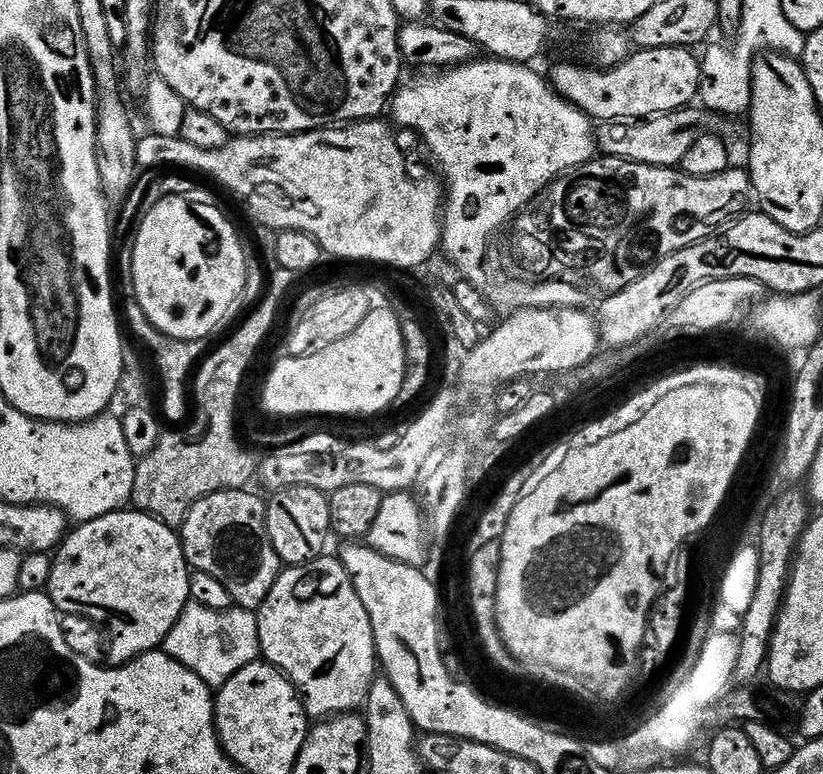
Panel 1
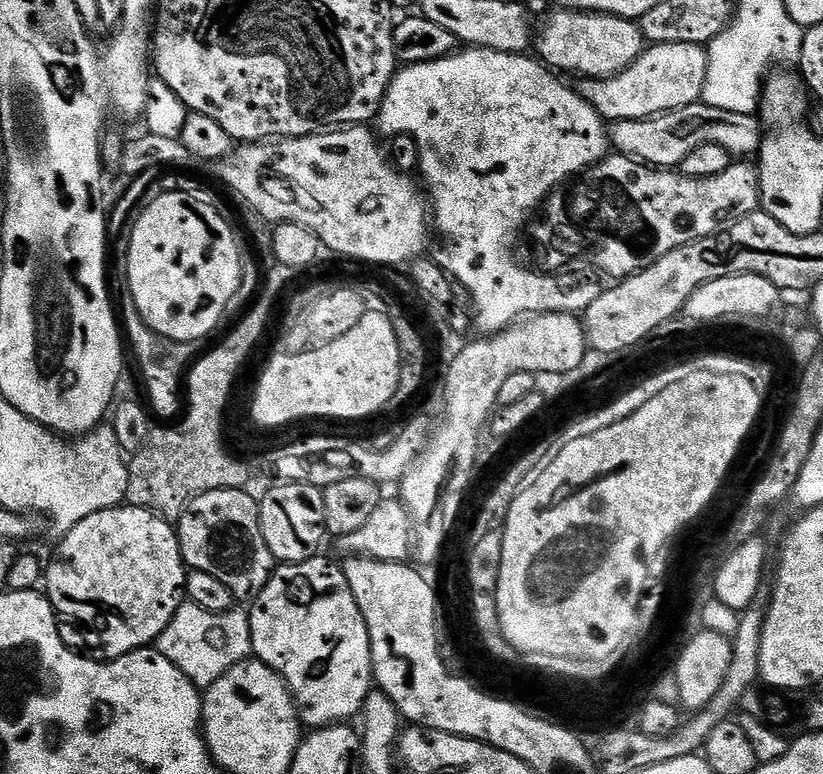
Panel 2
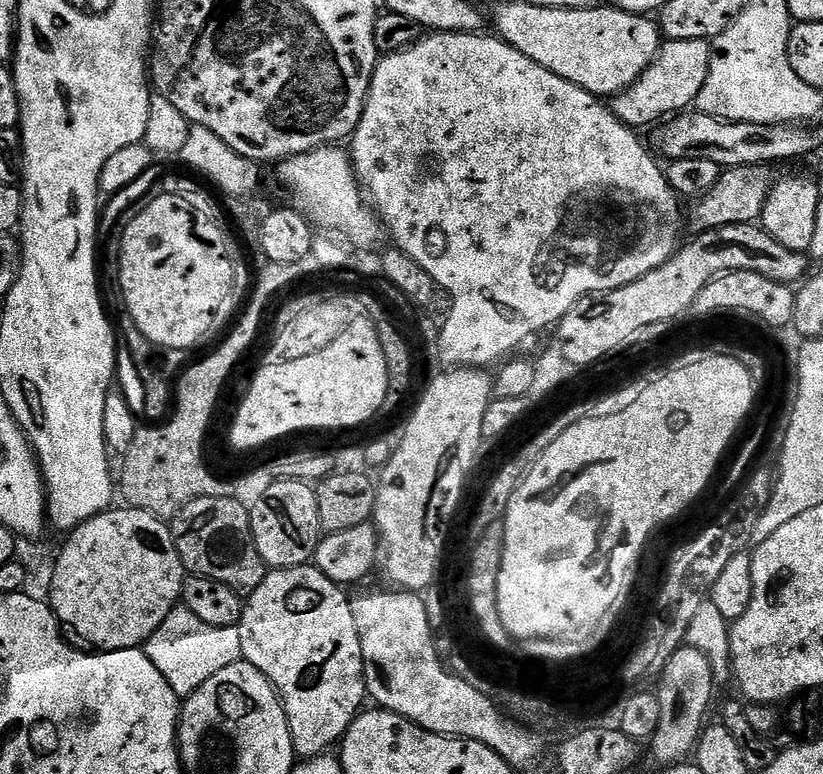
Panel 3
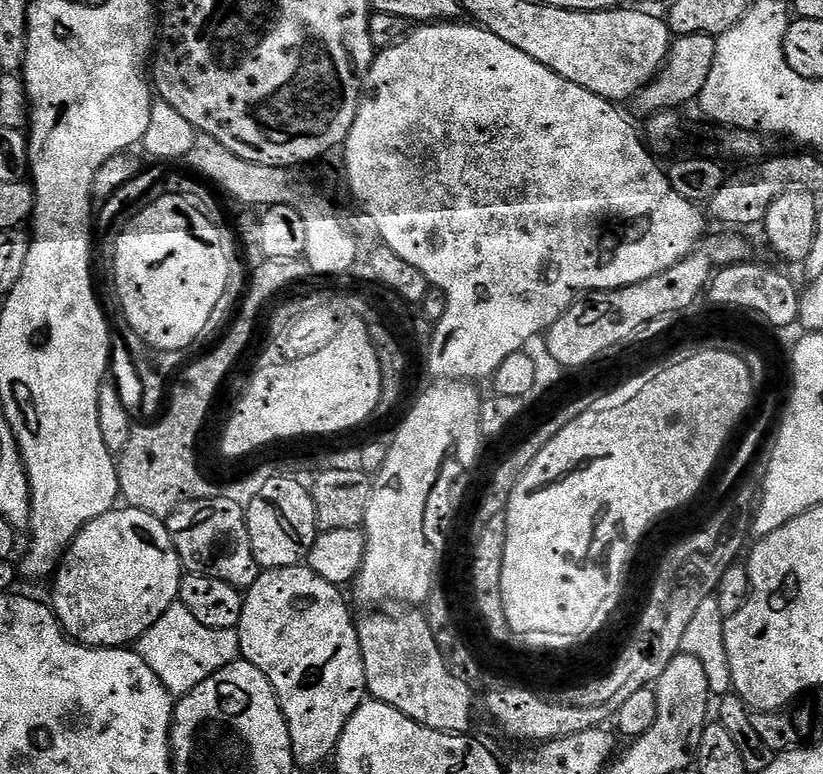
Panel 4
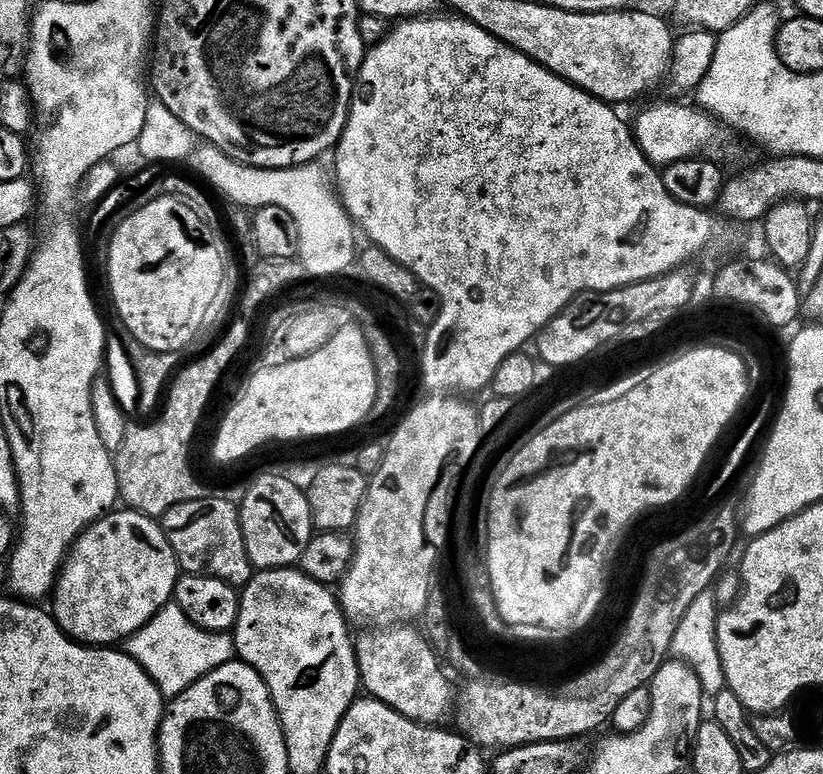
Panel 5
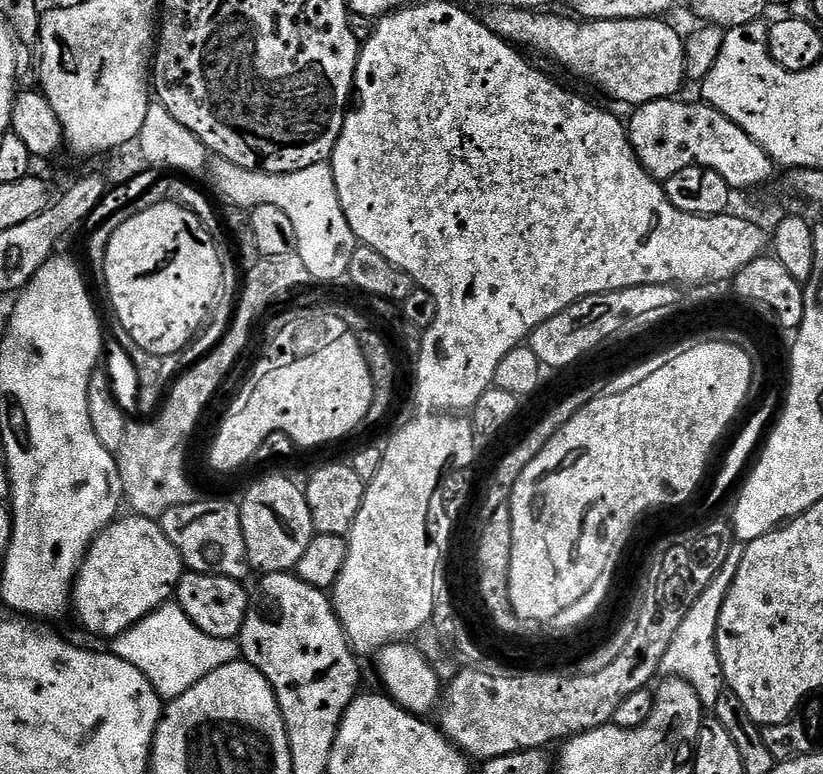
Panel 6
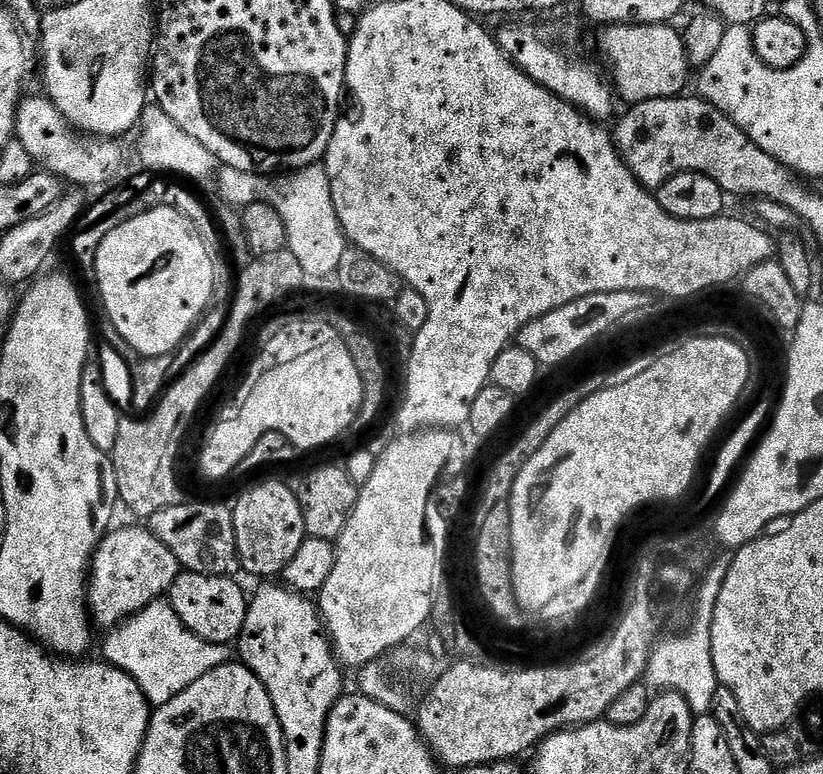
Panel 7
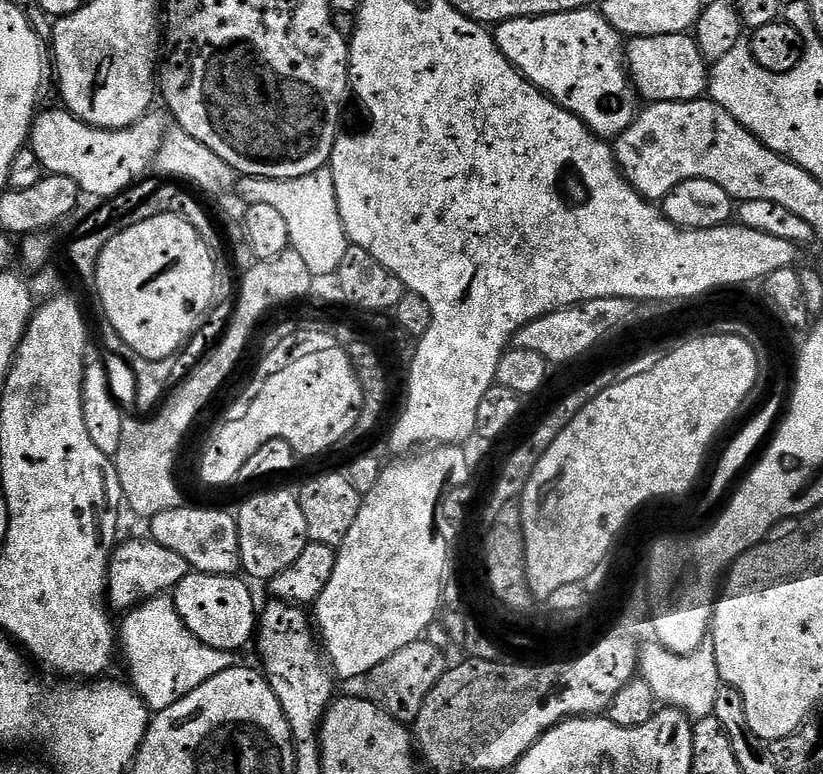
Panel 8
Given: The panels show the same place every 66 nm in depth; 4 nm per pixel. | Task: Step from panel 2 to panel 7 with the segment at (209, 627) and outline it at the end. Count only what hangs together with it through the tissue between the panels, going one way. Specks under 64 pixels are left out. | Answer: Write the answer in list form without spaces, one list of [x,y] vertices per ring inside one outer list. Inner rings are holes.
[[[164,598],[135,612],[109,632],[112,633],[104,640],[103,659],[123,672],[129,672],[152,706],[178,698],[182,690],[194,686],[198,678],[224,667],[234,656],[229,645],[211,644],[198,638],[198,634],[184,625],[171,603]]]

